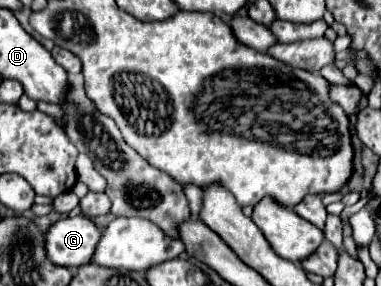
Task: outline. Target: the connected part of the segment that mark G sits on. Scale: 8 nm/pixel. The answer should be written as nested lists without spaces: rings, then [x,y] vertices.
[[[88,217],[60,219],[46,233],[46,257],[62,267],[80,267],[92,259],[98,239],[100,231]]]

